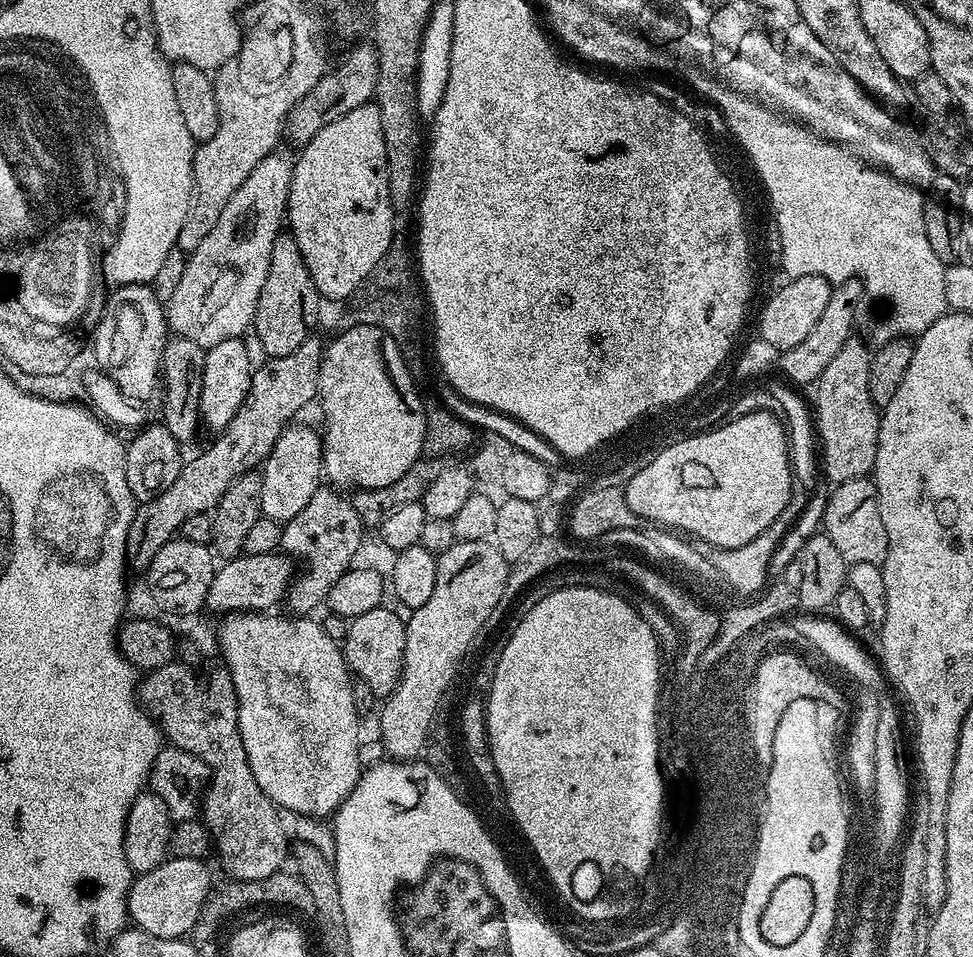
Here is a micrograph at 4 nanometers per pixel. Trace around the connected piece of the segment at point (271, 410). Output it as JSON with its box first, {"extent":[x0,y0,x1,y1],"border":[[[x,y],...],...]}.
{"extent":[128,334,322,570],"border":[[[309,334],[294,354],[265,359],[253,371],[250,390],[242,406],[238,406],[238,414],[230,418],[228,425],[215,437],[216,441],[201,456],[194,457],[189,464],[187,461],[178,478],[174,478],[158,498],[150,498],[137,507],[128,535],[128,559],[133,569],[147,570],[150,562],[154,562],[154,554],[174,539],[186,518],[199,512],[211,513],[241,472],[263,465],[274,450],[274,442],[278,442],[284,429],[295,421],[292,419],[311,400],[313,403],[317,399],[321,355],[322,343],[316,334]]]}

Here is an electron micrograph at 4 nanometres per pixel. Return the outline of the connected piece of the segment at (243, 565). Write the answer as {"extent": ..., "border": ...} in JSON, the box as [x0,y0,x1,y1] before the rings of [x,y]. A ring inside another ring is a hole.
{"extent":[207,550,293,614],"border":[[[277,550],[270,554],[241,554],[225,559],[219,565],[208,591],[207,611],[227,614],[230,612],[268,612],[283,601],[292,585],[293,557]]]}

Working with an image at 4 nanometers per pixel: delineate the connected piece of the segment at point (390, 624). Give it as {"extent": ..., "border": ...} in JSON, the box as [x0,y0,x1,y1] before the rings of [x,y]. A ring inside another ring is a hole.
{"extent":[342,606,406,698],"border":[[[388,606],[366,610],[366,614],[351,617],[348,633],[342,641],[344,663],[348,665],[351,675],[366,682],[377,698],[388,697],[396,691],[396,683],[400,681],[406,650],[405,623],[405,617],[391,612]]]}

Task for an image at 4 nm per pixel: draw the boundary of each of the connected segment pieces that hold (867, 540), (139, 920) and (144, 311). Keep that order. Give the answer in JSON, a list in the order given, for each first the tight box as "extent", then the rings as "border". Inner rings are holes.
[{"extent":[822,479,888,565],"border":[[[875,479],[847,480],[835,485],[828,493],[822,532],[834,542],[838,554],[842,554],[848,565],[860,562],[883,565],[888,553],[888,539],[886,526],[882,526],[882,510],[878,510]]]},{"extent":[128,857,212,939],"border":[[[171,857],[154,870],[141,873],[128,892],[131,921],[155,937],[181,939],[191,933],[212,889],[210,872],[204,863],[199,857]]]},{"extent":[94,284,170,402],"border":[[[122,284],[115,289],[116,292],[108,301],[104,304],[104,313],[98,316],[98,319],[94,324],[94,333],[96,332],[96,360],[100,365],[98,365],[99,371],[109,376],[114,382],[117,383],[119,390],[129,398],[131,401],[144,402],[144,399],[151,394],[152,391],[157,391],[158,385],[162,380],[162,365],[164,362],[164,348],[167,346],[170,339],[170,329],[168,327],[168,318],[166,315],[165,305],[152,293],[151,287],[146,284]]]}]

